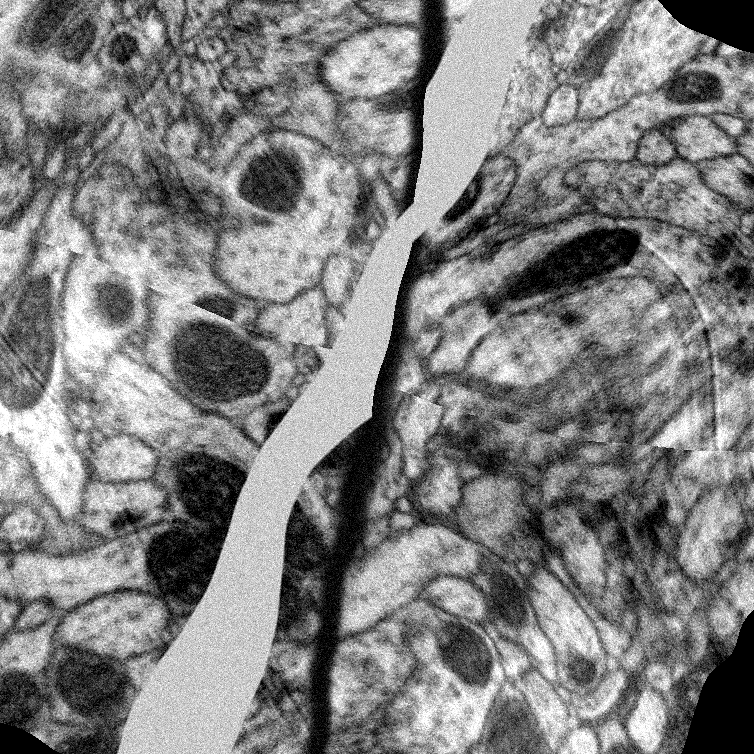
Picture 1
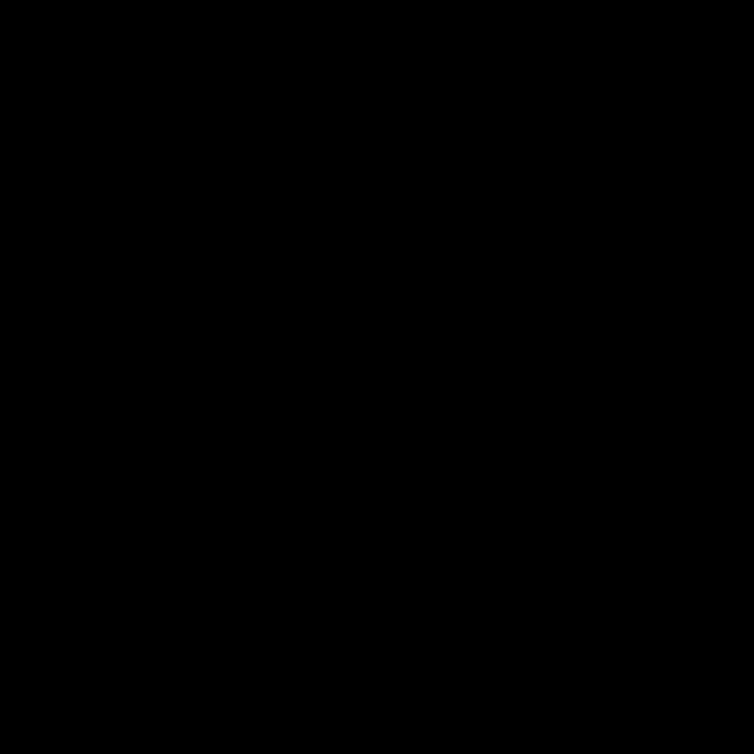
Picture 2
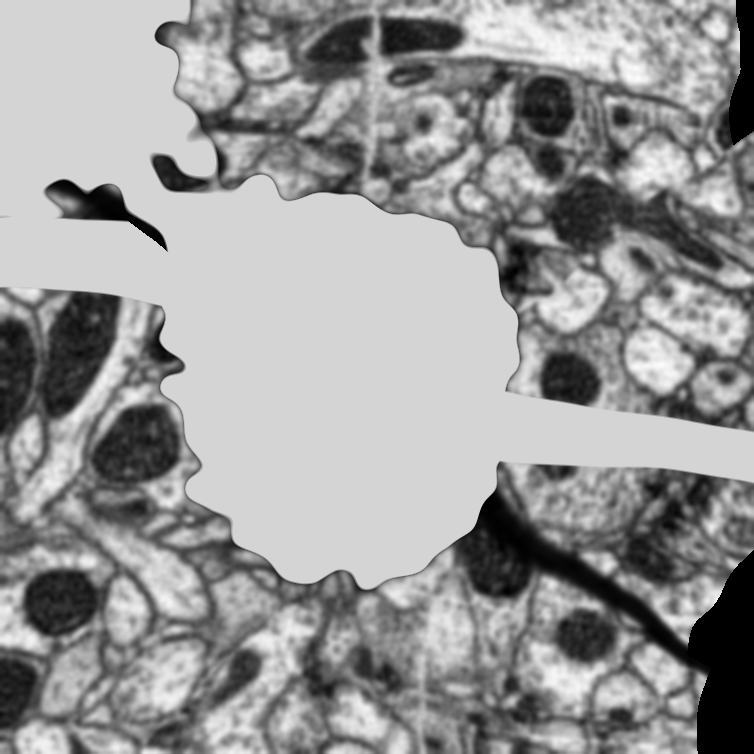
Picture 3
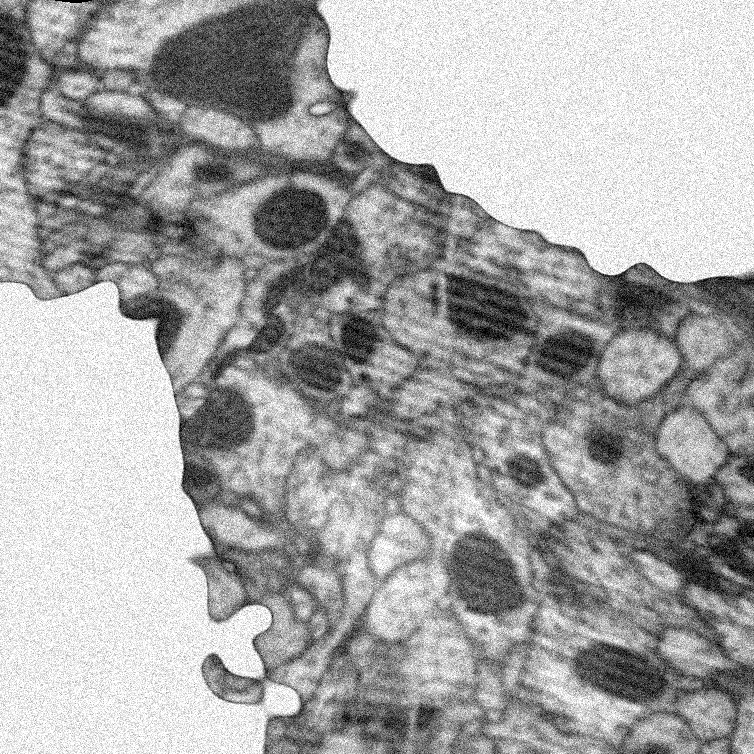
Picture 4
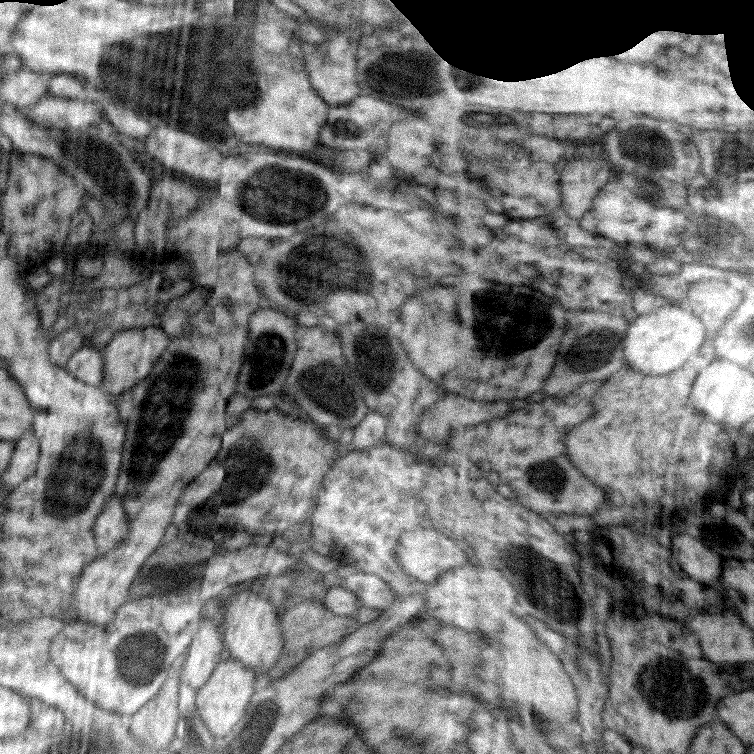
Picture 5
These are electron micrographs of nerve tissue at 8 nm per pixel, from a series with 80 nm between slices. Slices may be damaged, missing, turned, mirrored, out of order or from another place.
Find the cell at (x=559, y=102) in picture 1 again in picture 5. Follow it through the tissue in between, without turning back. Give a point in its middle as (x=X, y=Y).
(x=700, y=560)

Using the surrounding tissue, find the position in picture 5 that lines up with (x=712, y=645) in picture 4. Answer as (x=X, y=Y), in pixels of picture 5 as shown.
(x=744, y=637)

